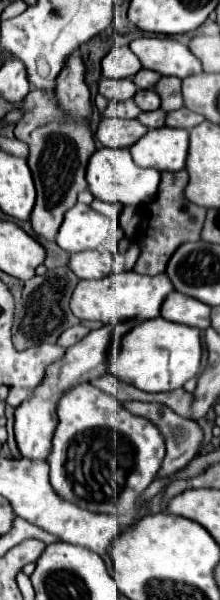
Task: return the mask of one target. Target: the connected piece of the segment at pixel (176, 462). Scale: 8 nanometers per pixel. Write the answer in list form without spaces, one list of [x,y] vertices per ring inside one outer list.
[[[127,401],[123,407],[133,415],[143,415],[149,421],[153,421],[167,443],[167,455],[163,459],[163,465],[157,473],[157,479],[169,477],[183,469],[199,449],[199,443],[203,441],[201,427],[185,417],[179,417],[169,407],[161,403],[141,403],[141,401]]]

